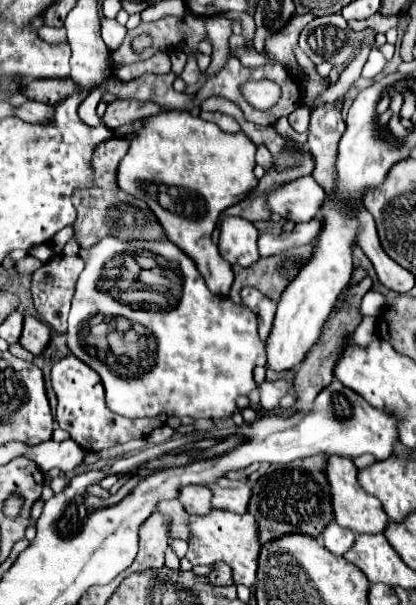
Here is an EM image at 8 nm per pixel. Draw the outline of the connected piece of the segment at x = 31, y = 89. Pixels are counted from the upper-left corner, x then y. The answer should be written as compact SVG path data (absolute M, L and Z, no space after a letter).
M36 79L26 83L22 93L32 101L56 105L74 91L78 91L78 85L72 79Z

